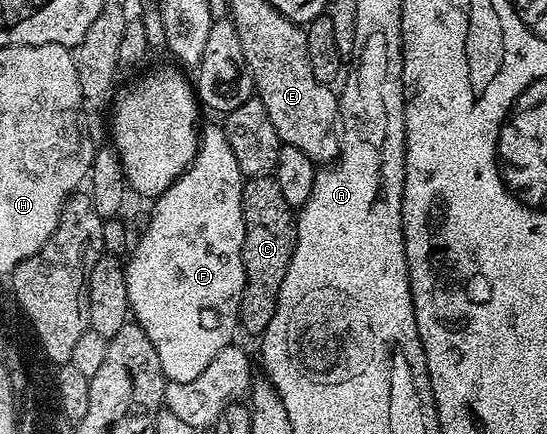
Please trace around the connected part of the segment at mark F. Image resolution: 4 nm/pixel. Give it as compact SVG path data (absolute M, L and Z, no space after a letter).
M203 124L200 129L198 150L192 159L192 163L176 178L172 187L168 187L168 191L164 191L159 197L153 198L154 210L151 211L150 218L146 221L146 230L140 233L137 238L137 245L133 247L129 254L129 257L131 256L130 261L128 257L125 262L130 312L133 320L138 323L144 334L148 335L148 339L152 341L152 345L156 349L156 355L159 356L160 367L163 368L163 374L167 381L189 383L191 379L196 379L196 375L200 375L200 371L204 371L204 367L208 367L208 363L212 363L212 359L216 359L216 355L220 355L220 351L224 351L233 342L230 340L234 337L234 329L239 328L238 308L246 282L246 272L242 262L242 248L244 247L244 235L246 234L244 231L244 215L242 214L243 184L244 178L240 167L236 163L236 155L232 155L232 146L228 144L228 135L225 128L221 124Z

